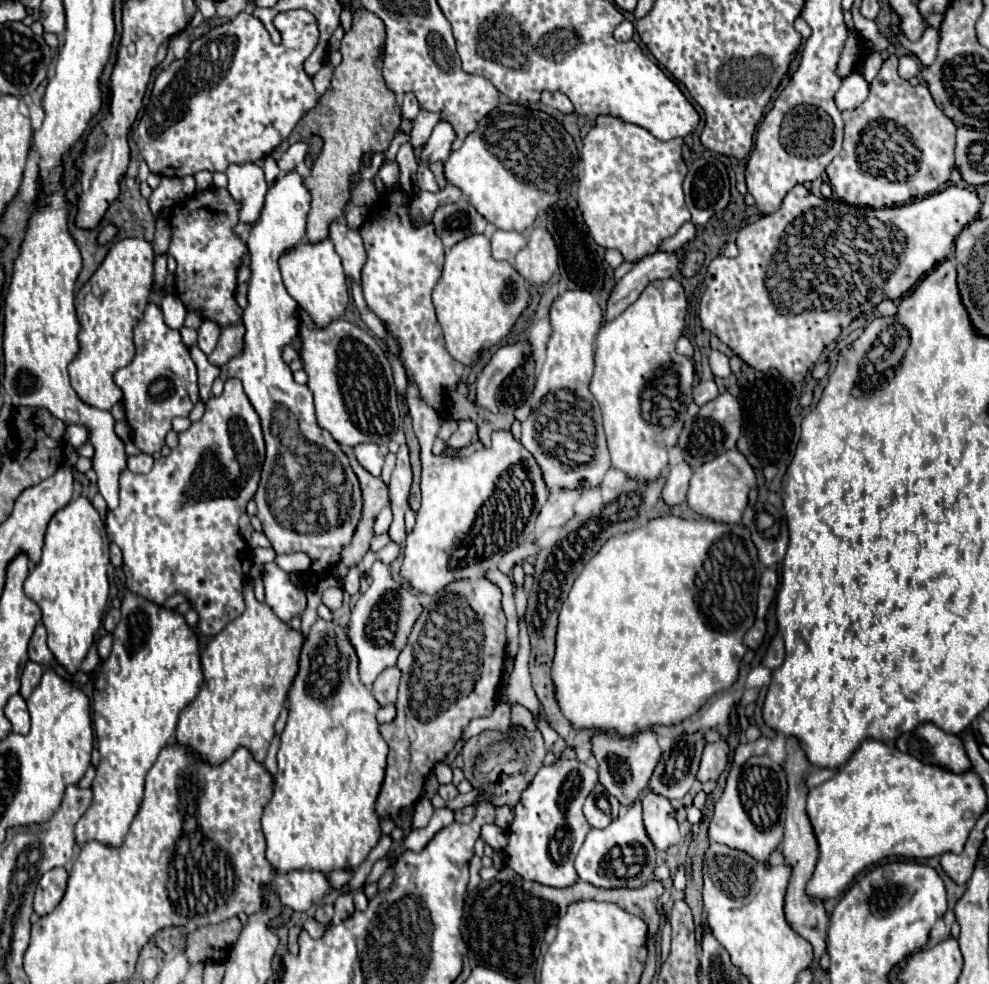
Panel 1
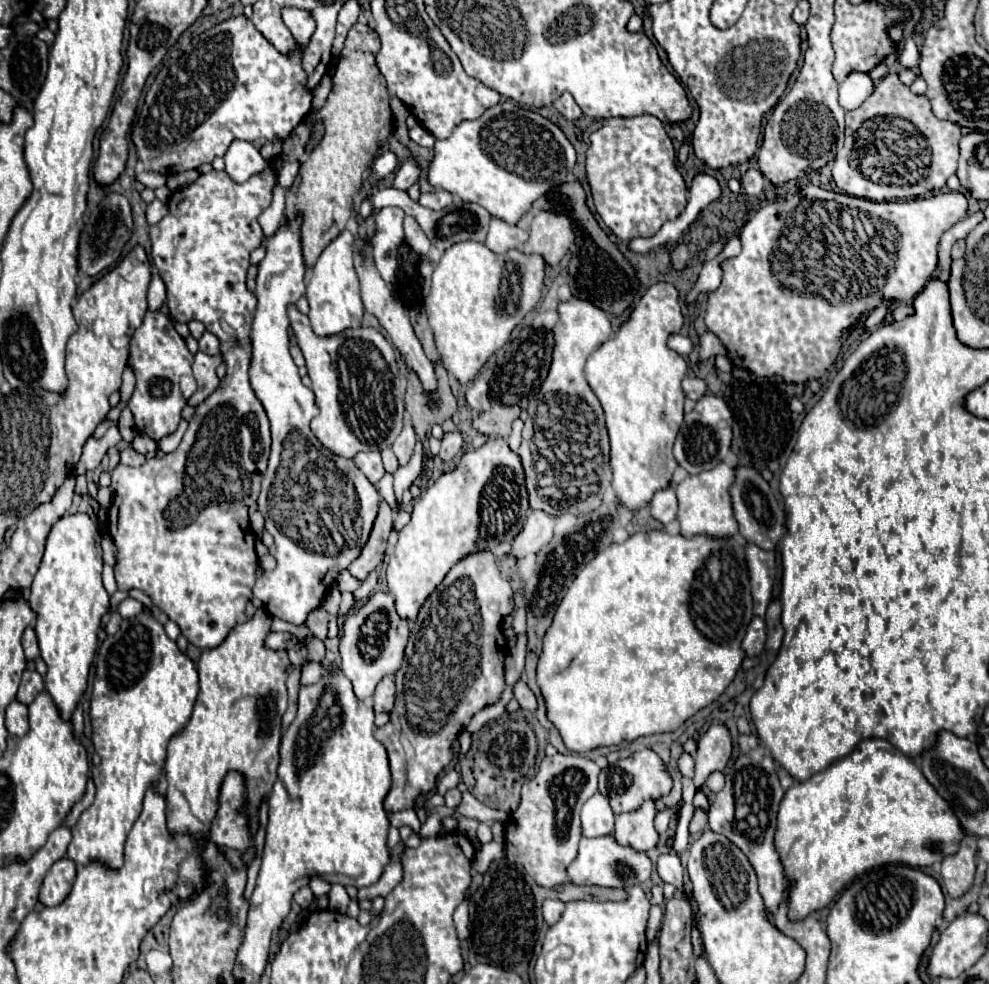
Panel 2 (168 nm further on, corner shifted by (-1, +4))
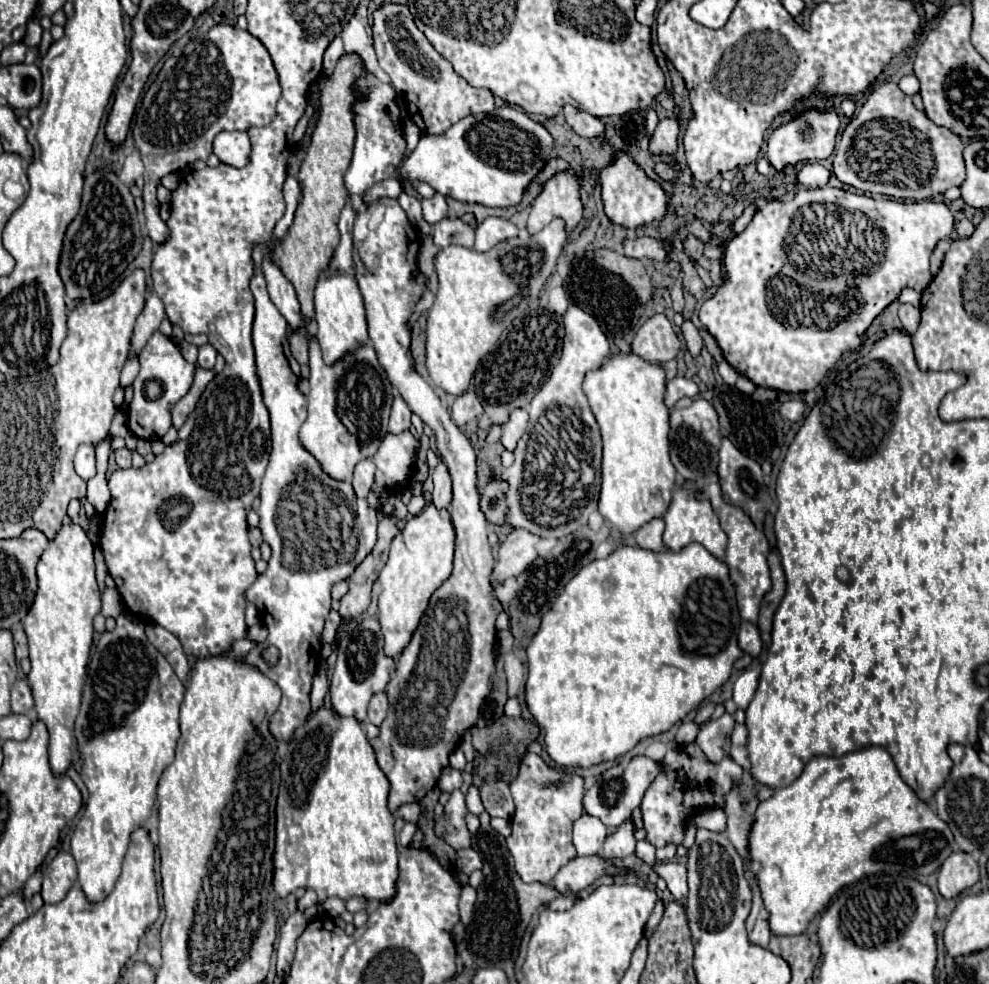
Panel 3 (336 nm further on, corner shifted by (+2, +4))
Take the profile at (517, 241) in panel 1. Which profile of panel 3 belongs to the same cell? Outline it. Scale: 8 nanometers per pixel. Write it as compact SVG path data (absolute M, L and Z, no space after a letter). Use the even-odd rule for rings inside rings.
M487 218L481 226L477 226L477 238L475 238L475 250L477 252L487 252L491 250L495 244L499 244L501 240L513 238L517 236L519 230L513 222L505 220L505 218Z

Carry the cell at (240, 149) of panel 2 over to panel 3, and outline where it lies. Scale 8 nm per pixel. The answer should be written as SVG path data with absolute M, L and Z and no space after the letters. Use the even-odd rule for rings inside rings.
M219 132L213 140L213 152L223 164L243 168L249 162L251 142L247 132Z

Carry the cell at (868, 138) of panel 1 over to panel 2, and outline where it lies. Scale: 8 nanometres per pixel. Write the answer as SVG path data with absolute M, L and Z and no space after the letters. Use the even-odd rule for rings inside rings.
M890 72L878 82L874 92L864 100L860 108L846 112L846 140L834 160L834 168L832 168L834 182L842 192L850 196L858 196L874 202L884 202L890 198L910 198L912 188L918 194L940 190L946 186L946 180L958 170L960 136L962 130L958 124L938 120L932 114L928 98L912 94L910 88L898 80L898 74Z

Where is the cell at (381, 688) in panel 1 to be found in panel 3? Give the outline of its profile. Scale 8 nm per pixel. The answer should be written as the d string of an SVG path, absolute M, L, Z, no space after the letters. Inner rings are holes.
M377 692L371 702L369 702L369 720L373 724L381 724L385 720L385 714L387 714L387 694L385 692Z

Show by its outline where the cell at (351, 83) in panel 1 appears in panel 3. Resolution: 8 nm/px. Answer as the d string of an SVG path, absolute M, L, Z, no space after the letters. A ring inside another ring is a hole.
M343 54L335 72L327 78L321 90L321 108L317 128L311 136L311 144L307 148L305 160L301 162L297 180L301 184L301 202L297 206L293 223L289 226L287 236L273 250L271 260L285 272L285 278L293 284L301 312L305 316L305 324L309 324L313 316L313 288L319 274L329 266L333 250L339 244L339 228L337 220L341 216L341 208L347 204L347 188L343 184L343 174L349 168L353 156L353 104L357 102L357 94L353 92L353 84L365 74L365 66L359 54Z

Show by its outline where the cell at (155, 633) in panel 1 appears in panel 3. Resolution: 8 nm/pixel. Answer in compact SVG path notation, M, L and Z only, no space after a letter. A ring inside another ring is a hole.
M117 616L117 626L113 632L103 632L97 646L95 646L95 652L89 660L89 666L87 666L87 680L85 680L85 686L83 686L83 702L81 702L81 712L77 716L77 722L75 722L75 738L77 738L77 744L79 744L79 752L83 756L83 770L81 770L81 778L89 790L89 798L87 798L87 804L85 804L85 810L71 834L71 854L77 862L77 872L79 872L79 884L83 888L83 892L87 894L89 900L93 902L99 902L103 900L115 886L117 882L117 876L121 874L121 864L123 864L123 858L125 858L125 852L127 852L127 844L129 844L129 836L131 832L149 818L151 814L151 808L157 800L157 782L159 782L159 776L161 772L165 770L167 764L173 762L173 756L175 756L175 746L177 746L177 740L181 736L181 726L179 726L179 708L181 708L181 702L183 702L183 694L185 694L185 686L183 682L177 678L175 670L171 668L171 664L165 660L165 656L149 642L149 638L145 636L145 626L133 618L133 620L127 620L125 616Z

